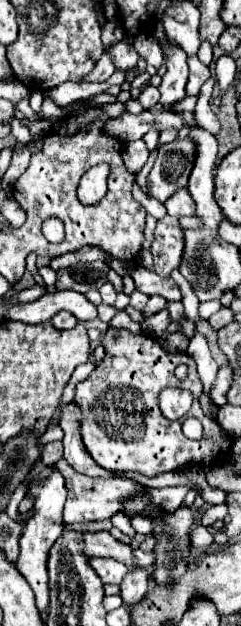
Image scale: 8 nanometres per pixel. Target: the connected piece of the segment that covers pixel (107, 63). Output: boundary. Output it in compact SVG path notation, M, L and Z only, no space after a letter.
M105 50L105 52L103 52L103 56L101 56L101 60L97 62L97 66L95 66L93 74L91 74L89 78L85 78L85 82L105 82L113 72L115 72L113 56Z

